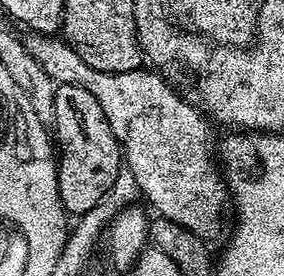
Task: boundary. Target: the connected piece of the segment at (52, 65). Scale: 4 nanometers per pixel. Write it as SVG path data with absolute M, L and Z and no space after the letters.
M28 33L25 36L22 39L24 47L30 57L34 57L38 65L46 71L47 77L56 85L78 85L86 89L86 93L90 93L90 97L94 97L98 105L102 105L102 113L106 113L106 121L110 121L110 129L120 142L126 169L134 173L134 181L138 181L141 196L152 202L155 214L159 218L174 221L182 229L188 229L190 233L197 235L199 239L212 241L224 227L224 203L226 207L230 196L221 168L214 162L214 139L212 143L207 121L186 100L179 99L164 84L164 79L160 76L163 74L155 70L106 73L86 65L86 61L82 61L82 57L78 57L76 50L63 38L35 33Z

